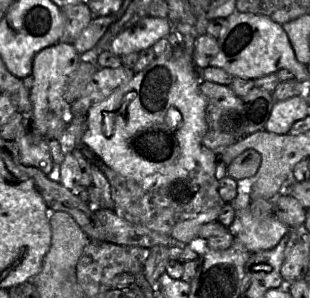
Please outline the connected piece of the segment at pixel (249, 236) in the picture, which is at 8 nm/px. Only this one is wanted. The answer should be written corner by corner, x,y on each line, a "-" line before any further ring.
237,180
237,196
231,203
239,219
237,238
250,253
273,249
290,227
275,216
256,219
250,210
251,181

